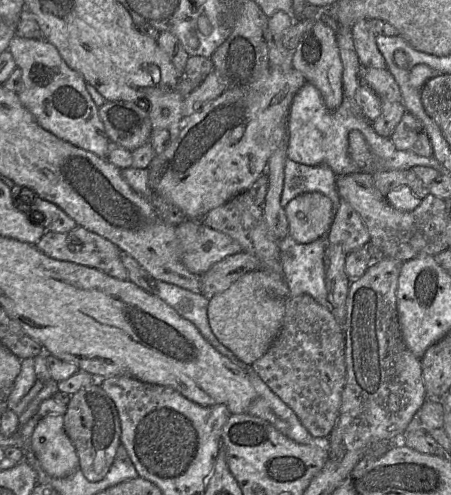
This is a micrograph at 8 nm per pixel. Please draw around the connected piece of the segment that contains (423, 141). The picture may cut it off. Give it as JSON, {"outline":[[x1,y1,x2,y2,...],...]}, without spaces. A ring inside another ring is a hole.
{"outline":[[409,112,403,115,389,139,398,150,422,157,433,156,432,145,423,123]]}

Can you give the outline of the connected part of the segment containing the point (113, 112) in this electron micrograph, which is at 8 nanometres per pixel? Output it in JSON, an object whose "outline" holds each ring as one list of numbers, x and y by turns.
{"outline":[[106,101,99,116,110,141,127,150,150,141,152,125,146,102]]}

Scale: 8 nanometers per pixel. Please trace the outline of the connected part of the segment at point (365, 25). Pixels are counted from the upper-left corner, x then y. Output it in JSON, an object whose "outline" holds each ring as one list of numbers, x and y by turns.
{"outline":[[362,19,351,28,354,47,362,68,385,69,385,59,376,45,376,34,371,20]]}

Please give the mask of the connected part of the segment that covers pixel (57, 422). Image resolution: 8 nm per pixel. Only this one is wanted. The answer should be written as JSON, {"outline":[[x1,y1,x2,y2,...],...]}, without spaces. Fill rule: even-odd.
{"outline":[[48,415,38,422,31,448,43,470,54,478,67,477,79,469,79,457,65,431,63,415]]}

